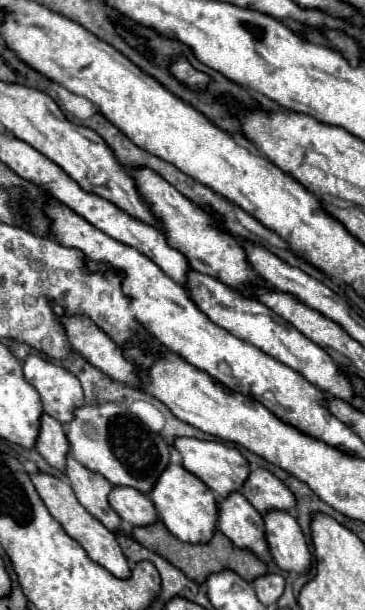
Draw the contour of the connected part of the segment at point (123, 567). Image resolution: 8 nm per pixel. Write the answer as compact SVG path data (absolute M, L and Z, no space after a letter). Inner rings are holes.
M38 474L38 476L32 476L32 482L34 482L34 486L36 486L40 498L44 500L46 508L50 510L50 514L60 522L60 526L64 528L64 532L66 532L70 538L74 538L74 540L86 550L86 554L88 554L94 562L98 562L100 566L104 566L112 576L116 576L116 578L120 578L120 580L130 578L130 566L128 566L126 556L122 554L122 548L120 548L116 536L114 536L110 530L106 530L106 528L76 500L74 490L70 488L70 484L68 484L66 480L54 478L54 476L50 476L50 474Z

